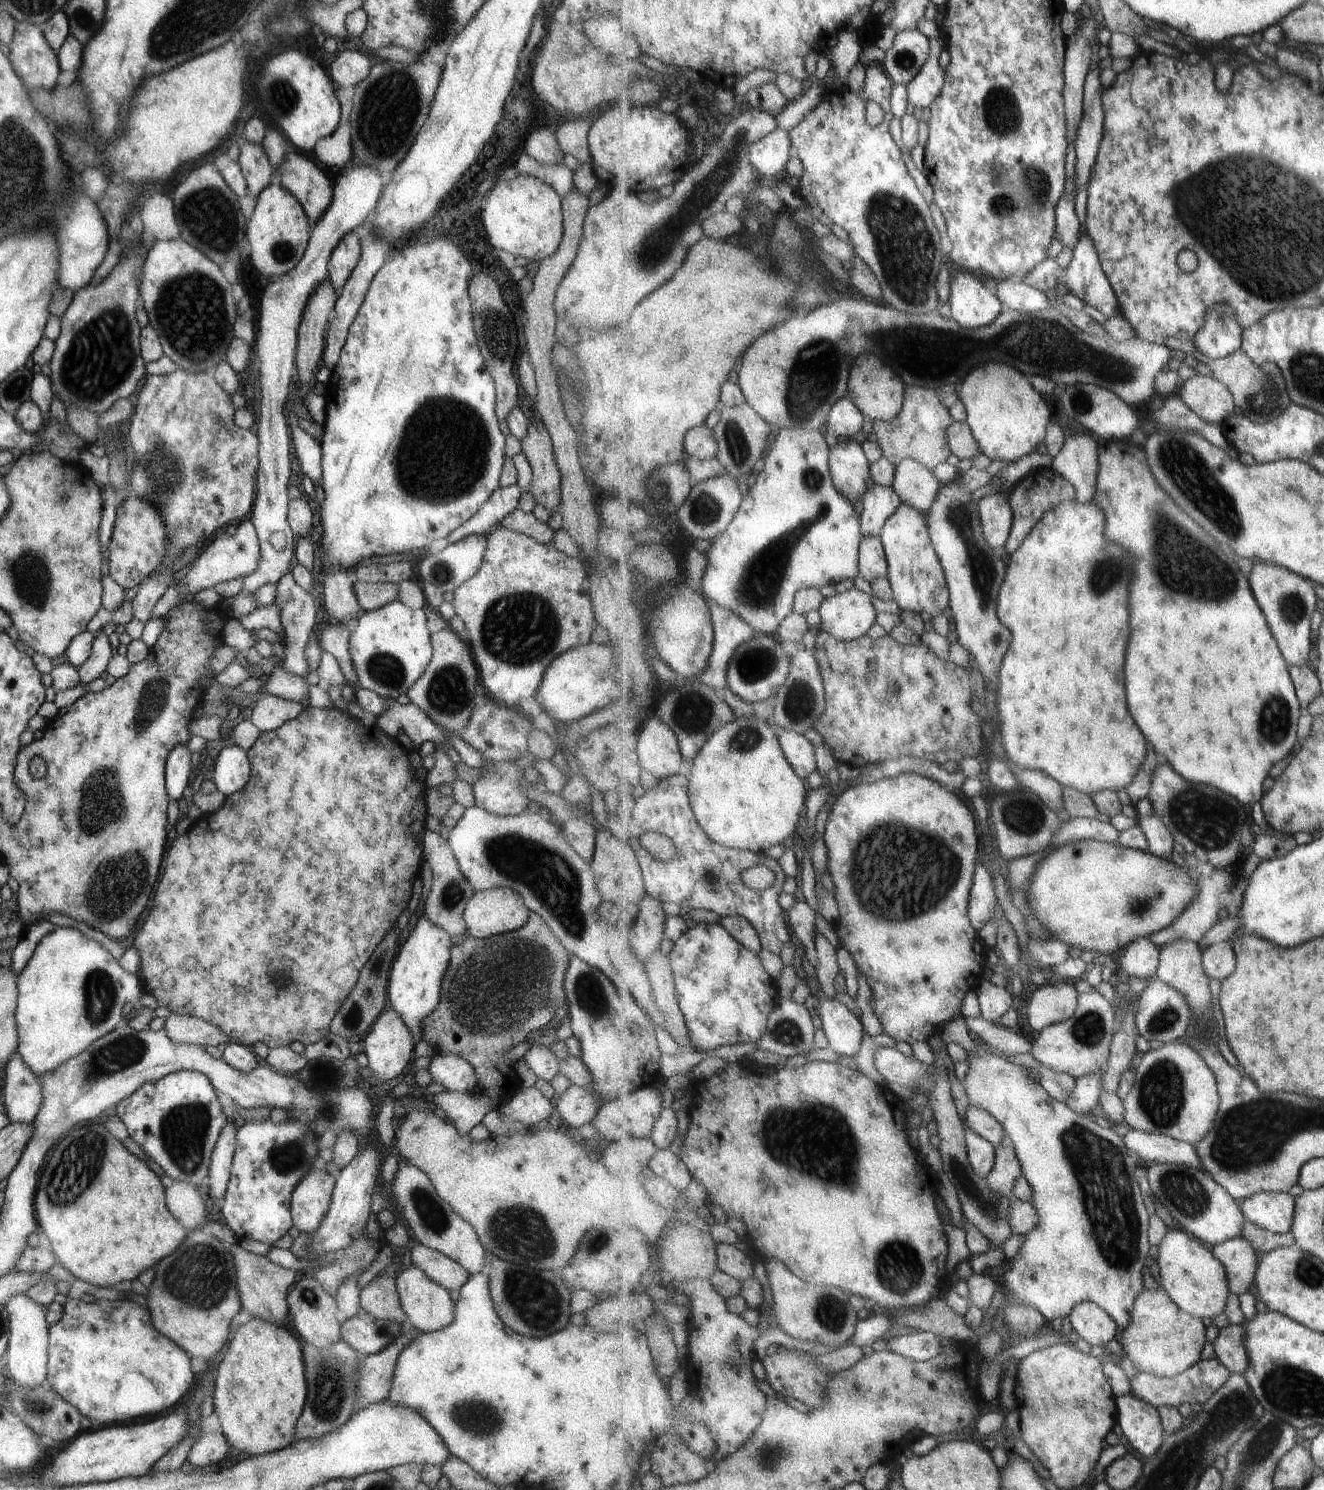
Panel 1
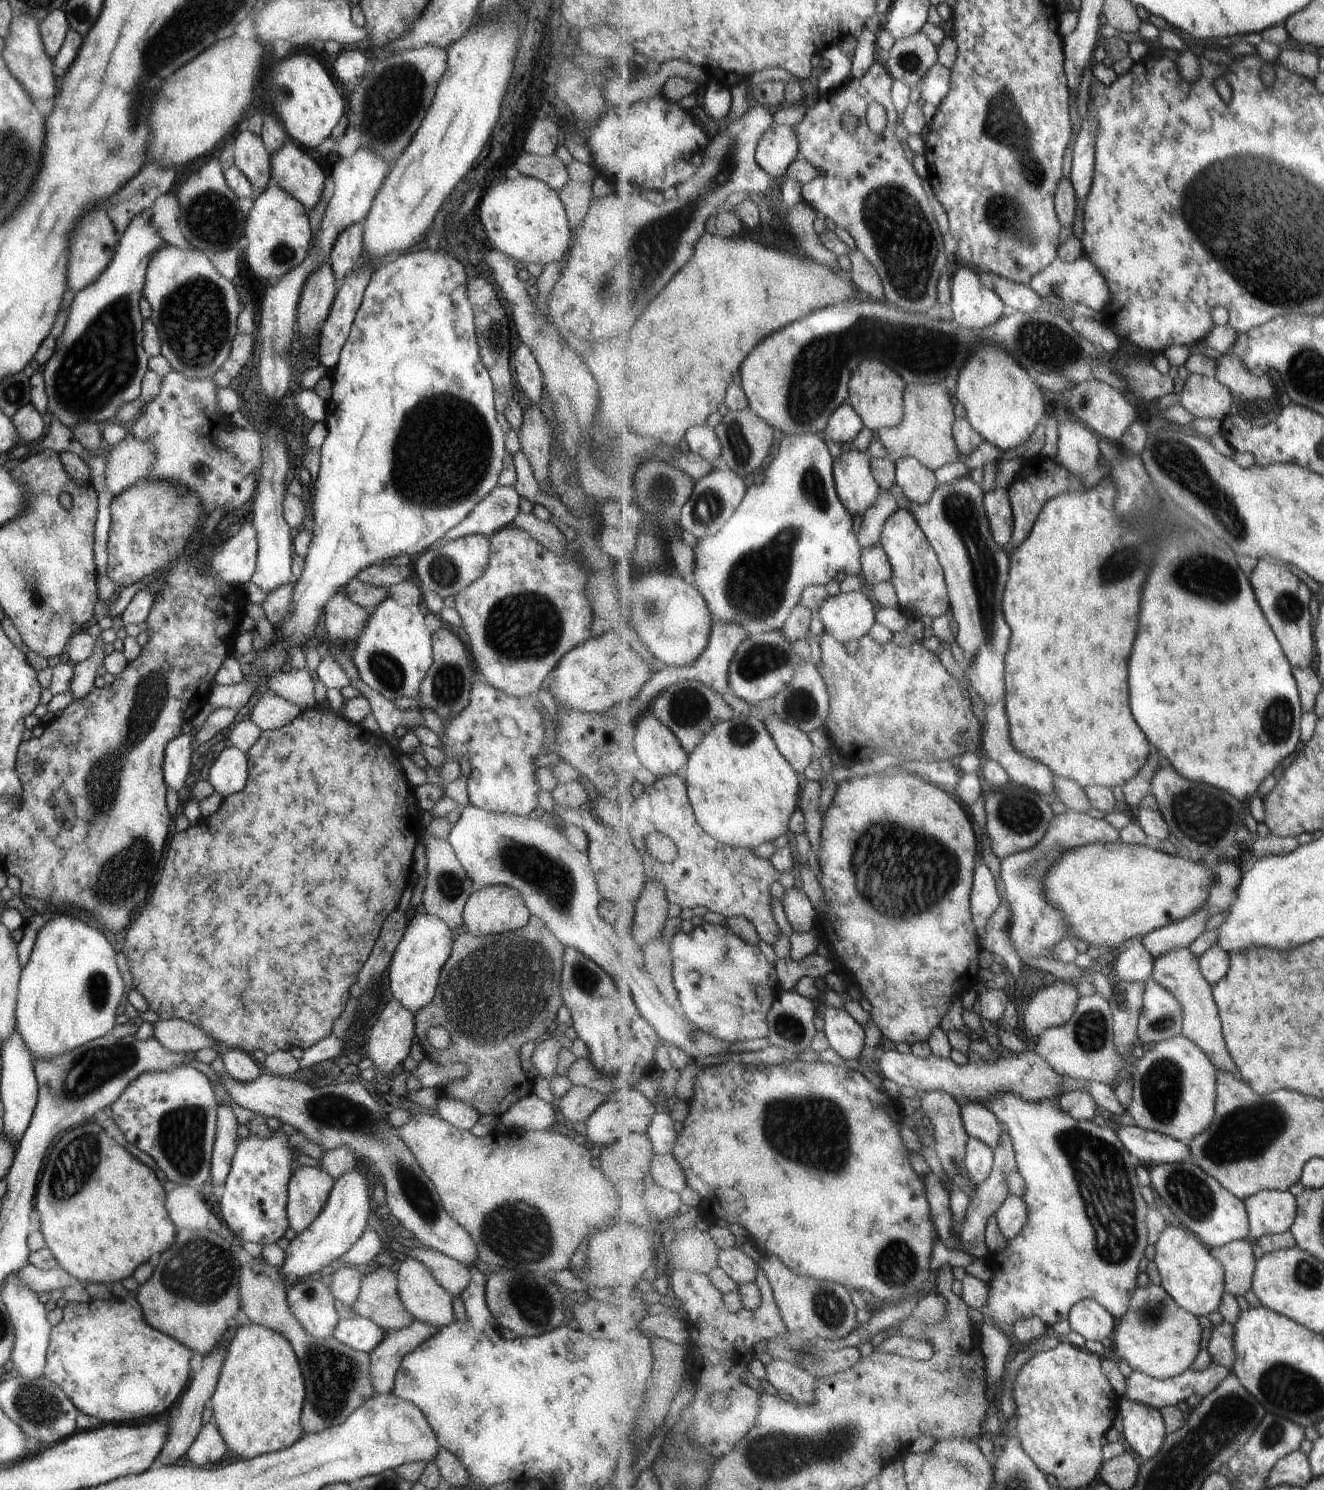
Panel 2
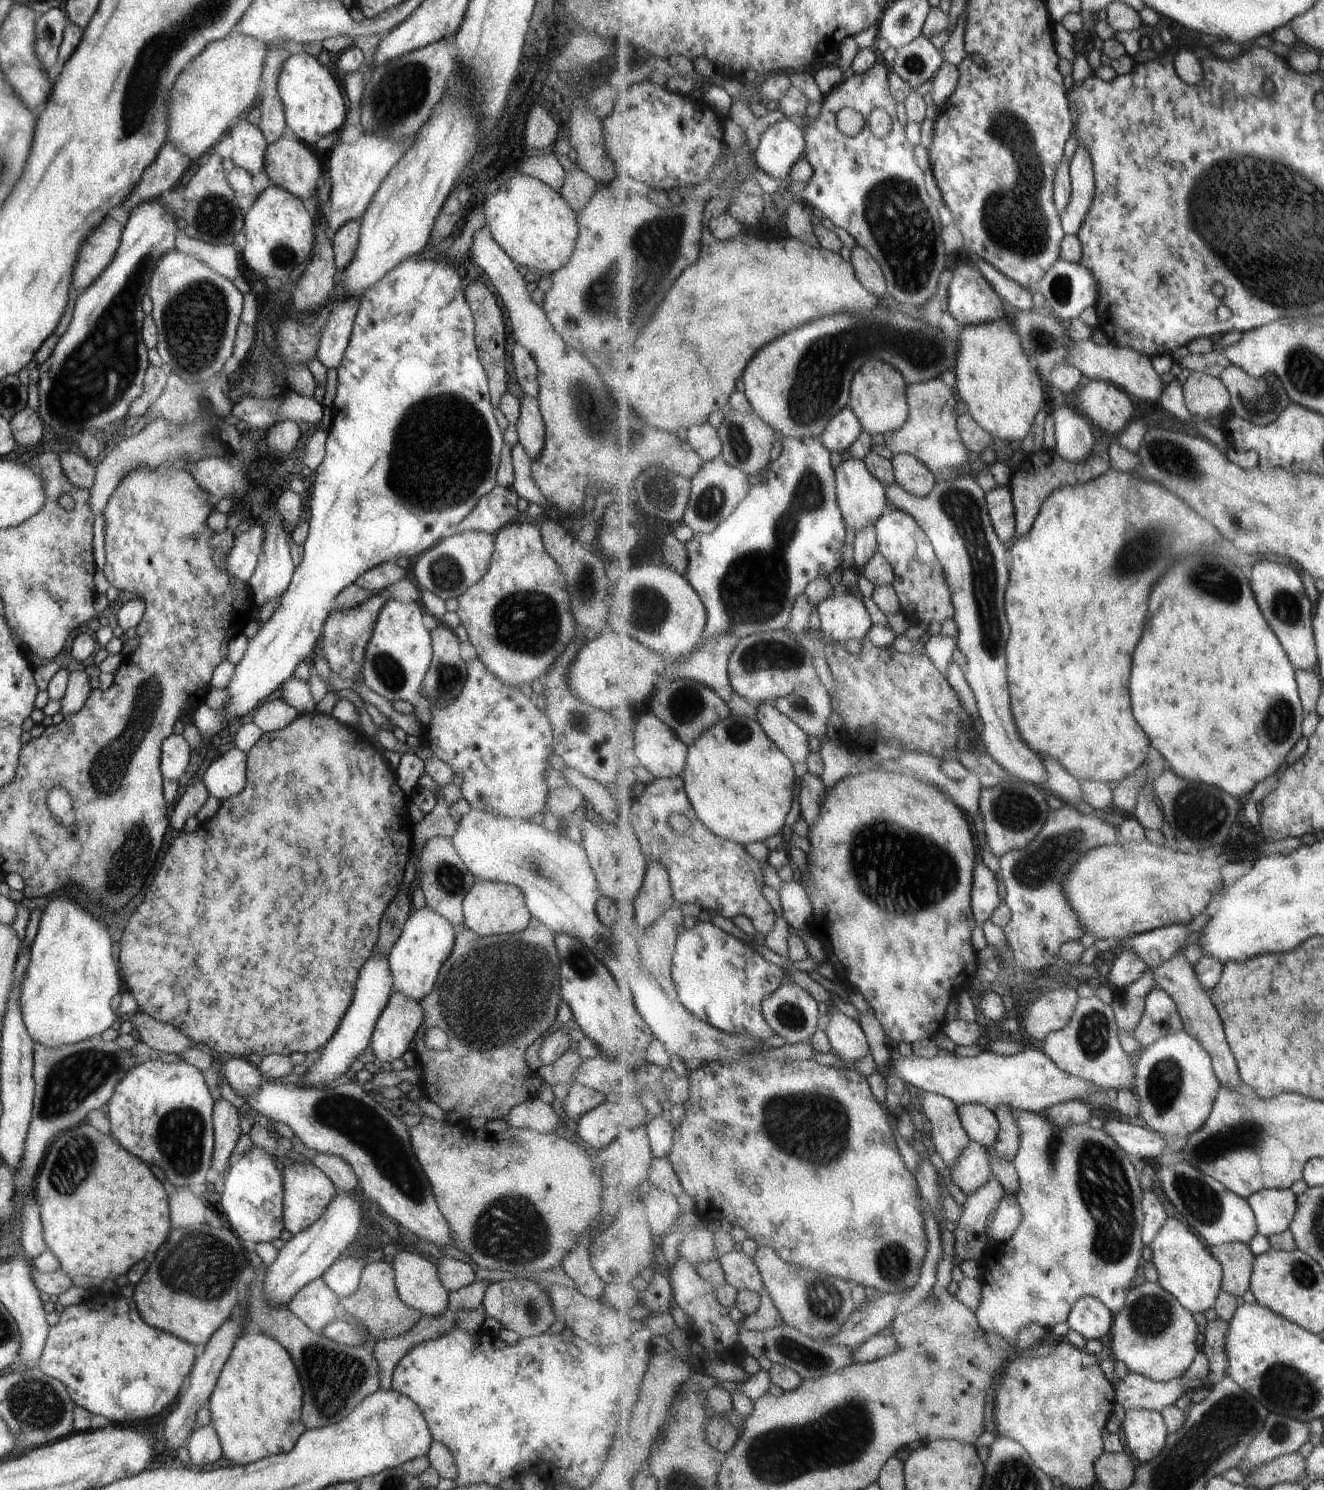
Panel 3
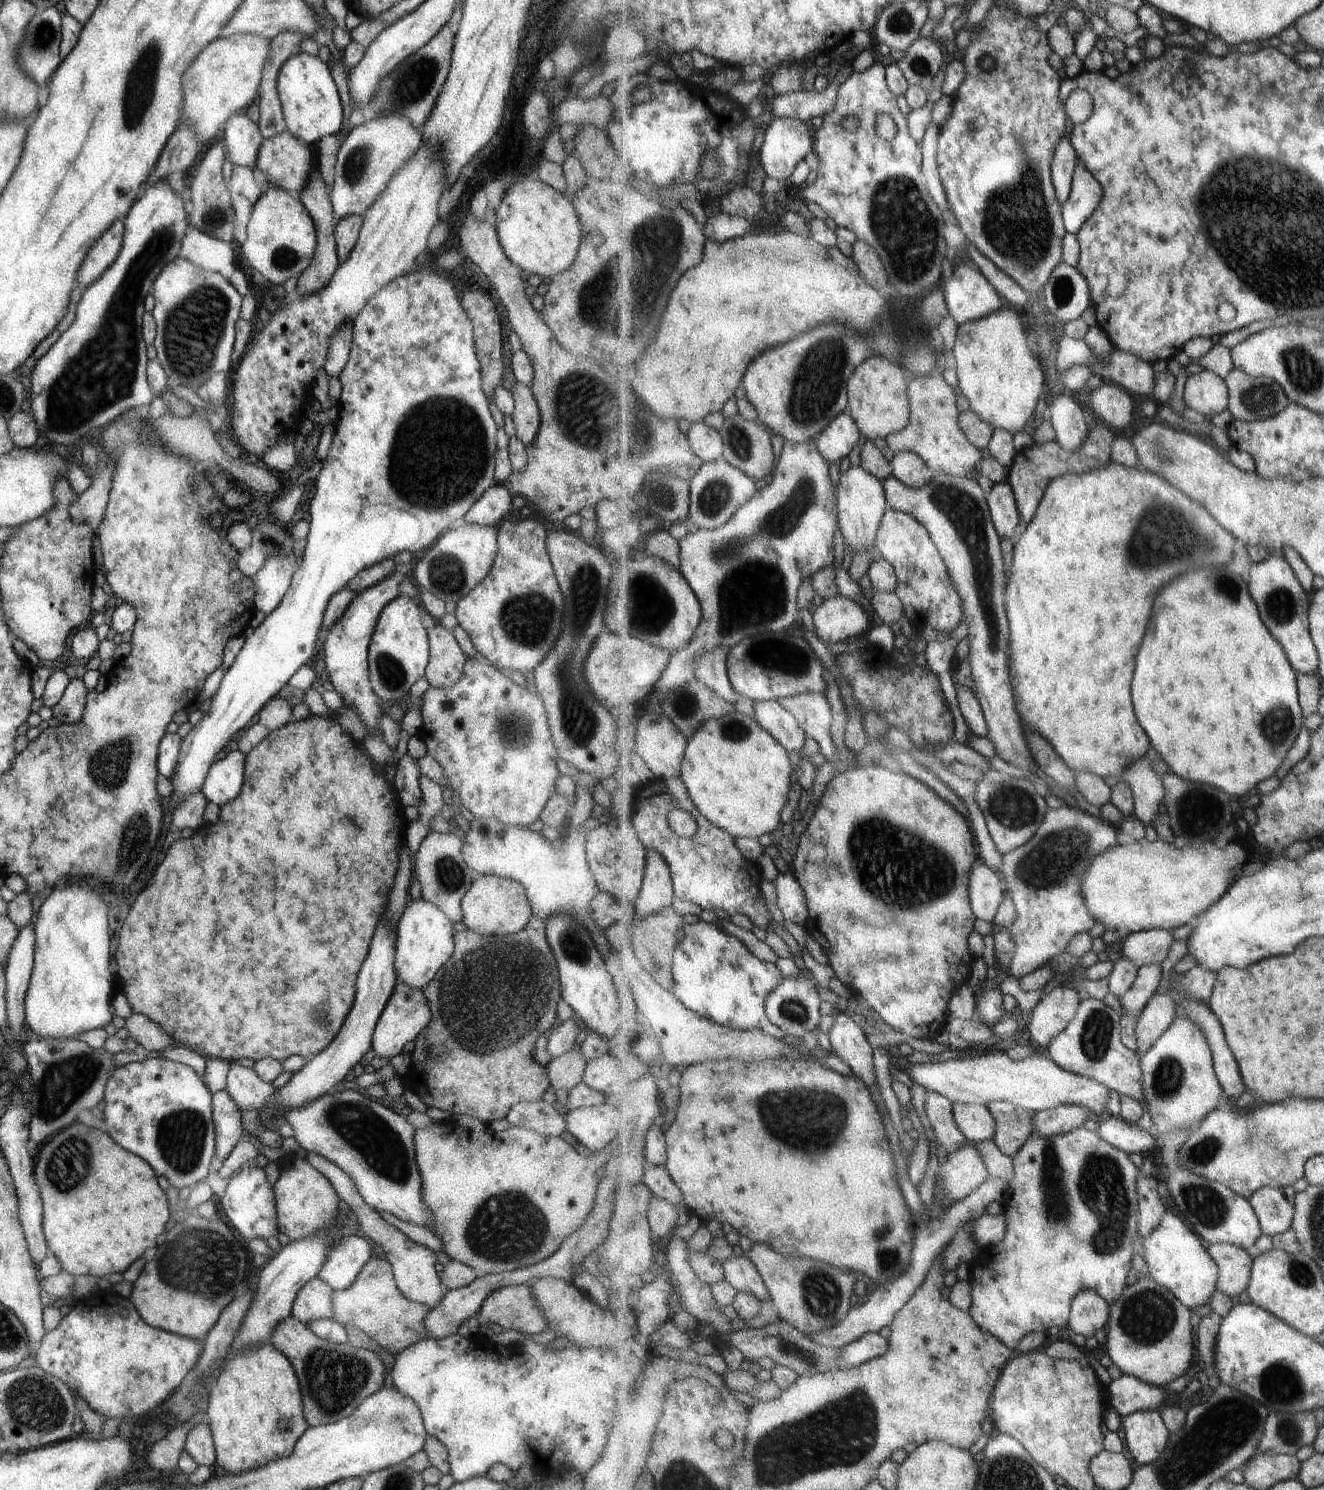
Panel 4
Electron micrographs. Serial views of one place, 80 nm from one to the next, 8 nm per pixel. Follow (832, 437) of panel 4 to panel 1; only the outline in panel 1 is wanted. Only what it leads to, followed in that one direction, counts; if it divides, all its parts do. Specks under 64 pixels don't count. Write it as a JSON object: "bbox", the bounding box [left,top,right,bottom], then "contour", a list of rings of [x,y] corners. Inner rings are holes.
{"bbox":[825,398,864,440],"contour":[[[841,398],[830,413],[825,429],[831,430],[837,437],[846,440],[856,440],[863,428],[864,413],[857,408],[857,404],[851,398]]]}

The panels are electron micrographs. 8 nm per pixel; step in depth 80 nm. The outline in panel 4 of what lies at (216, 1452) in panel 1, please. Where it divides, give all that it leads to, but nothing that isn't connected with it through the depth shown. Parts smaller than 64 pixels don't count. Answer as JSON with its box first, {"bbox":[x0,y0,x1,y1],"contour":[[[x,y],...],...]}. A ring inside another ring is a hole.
{"bbox":[183,1420,215,1468],"contour":[[[205,1420],[195,1423],[186,1432],[183,1449],[197,1466],[205,1465],[211,1468],[215,1464],[213,1439]]]}

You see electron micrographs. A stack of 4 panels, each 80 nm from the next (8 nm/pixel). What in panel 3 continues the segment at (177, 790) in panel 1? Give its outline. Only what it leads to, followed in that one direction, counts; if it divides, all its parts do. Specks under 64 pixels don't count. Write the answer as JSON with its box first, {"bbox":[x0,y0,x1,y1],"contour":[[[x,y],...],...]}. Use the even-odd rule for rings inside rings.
{"bbox":[159,734,190,781],"contour":[[[170,734],[166,736],[160,746],[159,770],[162,778],[175,781],[181,776],[187,762],[189,762],[190,746],[183,735]]]}

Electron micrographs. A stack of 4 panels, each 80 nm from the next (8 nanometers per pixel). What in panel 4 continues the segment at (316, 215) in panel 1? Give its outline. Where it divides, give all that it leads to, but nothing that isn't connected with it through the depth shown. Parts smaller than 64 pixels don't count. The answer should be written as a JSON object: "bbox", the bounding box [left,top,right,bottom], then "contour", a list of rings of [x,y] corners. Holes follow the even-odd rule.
{"bbox":[255,130,315,194],"contour":[[[287,130],[264,138],[257,149],[255,173],[261,182],[297,194],[308,179],[315,158]]]}

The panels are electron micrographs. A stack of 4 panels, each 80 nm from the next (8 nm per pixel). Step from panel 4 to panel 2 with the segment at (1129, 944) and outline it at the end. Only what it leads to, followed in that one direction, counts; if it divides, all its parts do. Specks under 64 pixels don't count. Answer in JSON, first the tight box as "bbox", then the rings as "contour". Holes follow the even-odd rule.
{"bbox":[1139,905,1211,959],"contour":[[[1207,905],[1203,909],[1197,910],[1195,914],[1191,914],[1189,918],[1183,918],[1177,923],[1169,924],[1151,932],[1139,941],[1151,952],[1151,956],[1155,959],[1171,954],[1177,948],[1190,947],[1205,932],[1205,926],[1211,918],[1210,912],[1209,914],[1207,912],[1209,907]]]}

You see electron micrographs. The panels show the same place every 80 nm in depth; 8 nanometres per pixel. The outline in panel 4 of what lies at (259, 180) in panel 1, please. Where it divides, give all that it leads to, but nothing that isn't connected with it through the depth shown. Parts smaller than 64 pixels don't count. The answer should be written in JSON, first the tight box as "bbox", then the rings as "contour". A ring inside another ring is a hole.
{"bbox":[220,112,263,169],"contour":[[[242,112],[230,114],[223,124],[220,141],[227,152],[226,158],[233,165],[243,165],[255,169],[257,149],[263,140],[258,126]]]}

